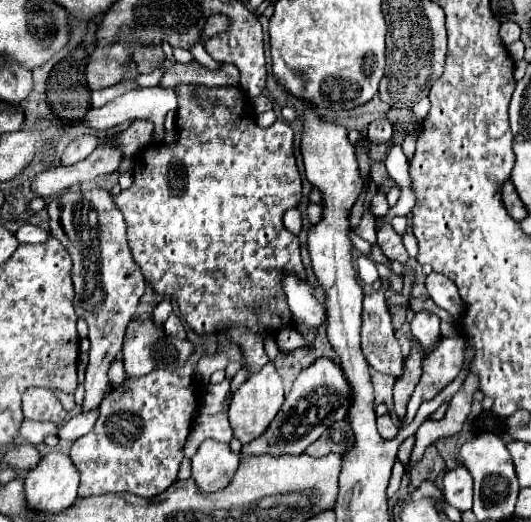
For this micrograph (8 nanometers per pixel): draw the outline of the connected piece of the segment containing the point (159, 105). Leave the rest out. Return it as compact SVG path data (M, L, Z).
M152 87L152 89L138 89L138 91L130 91L122 97L118 97L116 101L100 107L100 109L90 109L86 113L86 123L96 129L96 131L106 131L106 129L112 129L120 123L126 123L126 121L136 121L136 119L148 119L154 123L154 135L162 137L164 135L164 119L168 113L176 113L178 111L178 93L176 89L168 89L168 87Z

